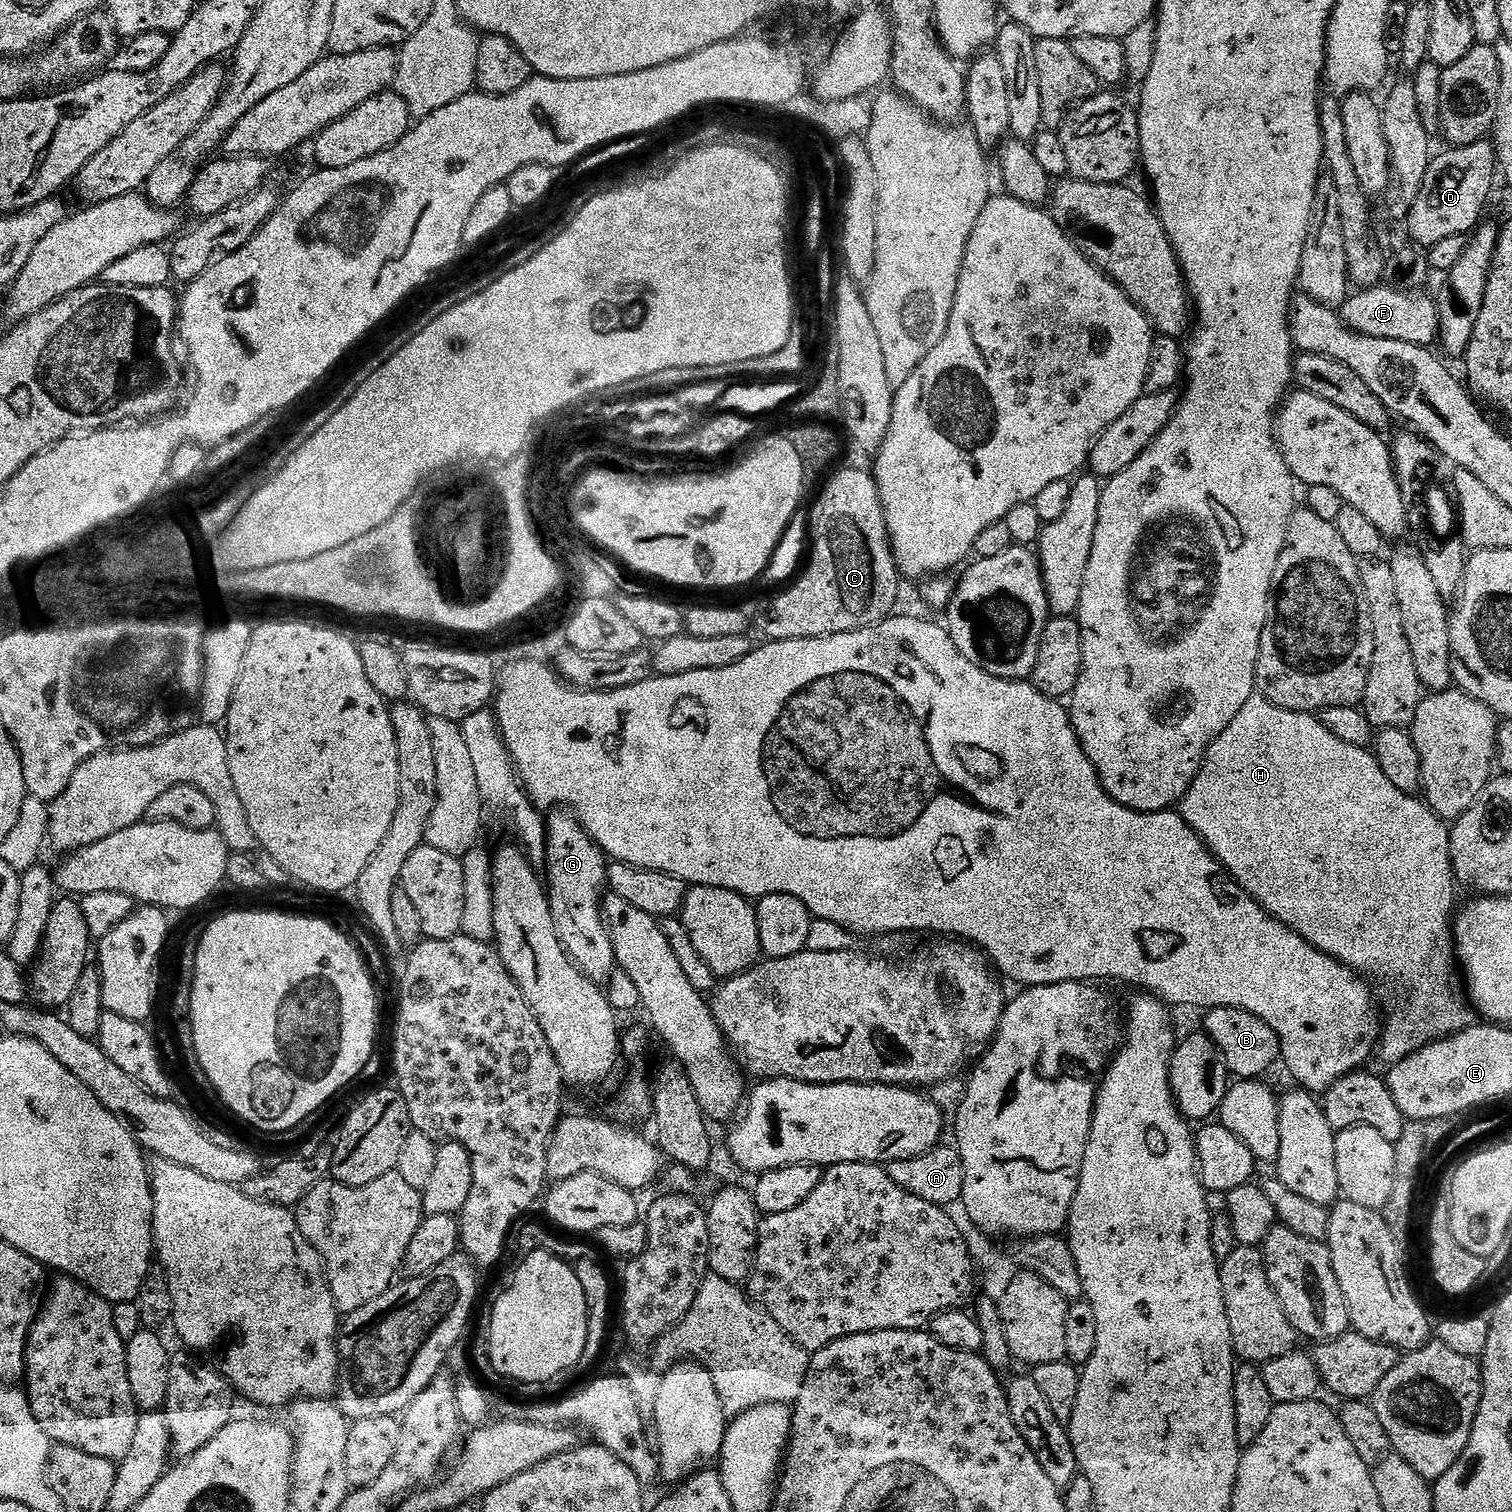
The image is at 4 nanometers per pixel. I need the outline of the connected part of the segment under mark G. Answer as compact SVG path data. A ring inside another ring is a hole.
M553 811L547 817L546 823L546 891L554 918L554 930L566 954L582 975L590 978L595 984L607 985L610 974L618 968L612 934L602 907L608 883L609 857L589 838L575 816L567 811Z

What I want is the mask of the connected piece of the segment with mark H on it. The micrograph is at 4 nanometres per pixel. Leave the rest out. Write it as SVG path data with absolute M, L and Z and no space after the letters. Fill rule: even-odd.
M1254 694L1248 699L1246 706L1238 710L1238 718L1234 718L1234 722L1230 722L1230 726L1226 726L1226 730L1222 730L1220 737L1208 747L1190 790L1178 805L1178 811L1184 821L1199 834L1204 845L1218 858L1218 862L1239 882L1242 890L1253 896L1275 920L1297 932L1322 954L1352 968L1365 978L1371 978L1377 985L1380 983L1386 991L1392 992L1392 996L1382 1000L1386 1023L1383 1025L1378 1045L1378 1056L1381 1056L1388 1066L1402 1062L1426 1045L1436 1040L1445 1040L1447 1036L1458 1034L1473 1027L1474 1024L1474 1019L1472 1020L1474 1009L1468 998L1465 981L1458 971L1454 943L1458 881L1456 873L1452 871L1450 828L1428 807L1427 803L1416 799L1415 795L1398 790L1398 786L1394 786L1394 782L1390 782L1390 778L1382 774L1382 766L1378 766L1375 755L1369 749L1350 746L1350 742L1342 742L1342 738L1330 734L1324 723L1311 712L1286 710L1270 702L1265 696Z

